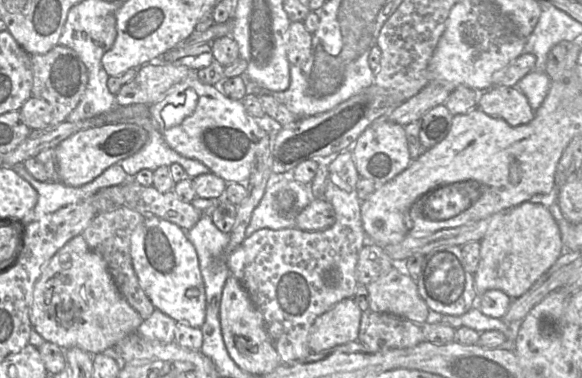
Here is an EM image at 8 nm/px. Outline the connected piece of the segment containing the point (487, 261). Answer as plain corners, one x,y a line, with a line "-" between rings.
526,201
488,217
488,229
480,241
480,261
474,273
474,286
478,297
489,290
499,290
511,299
524,295
564,252
561,233
549,208
542,203

